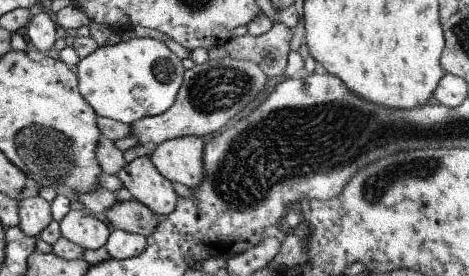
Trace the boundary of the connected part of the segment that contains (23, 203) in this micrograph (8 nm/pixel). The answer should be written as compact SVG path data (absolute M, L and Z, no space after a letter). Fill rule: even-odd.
M39 195L18 201L17 228L29 238L39 237L39 232L52 220L49 205L50 203Z

